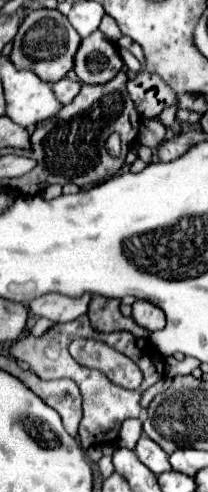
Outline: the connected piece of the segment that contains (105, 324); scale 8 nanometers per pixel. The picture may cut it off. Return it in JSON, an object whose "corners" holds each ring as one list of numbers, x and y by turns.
{"corners":[[92,295,90,309,88,309,90,323,100,333,112,333,112,331,130,331,136,337,146,337,148,331,142,327,136,327,132,319,124,317,120,313,120,301,108,299,102,295]]}

